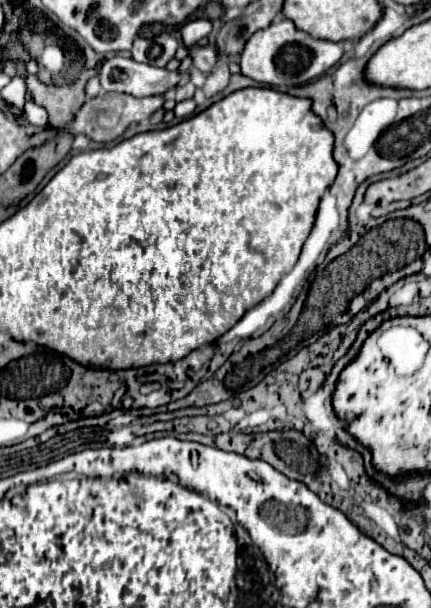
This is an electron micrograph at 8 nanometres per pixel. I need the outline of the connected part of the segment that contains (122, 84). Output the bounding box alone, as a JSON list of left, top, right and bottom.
[98,56,184,98]

